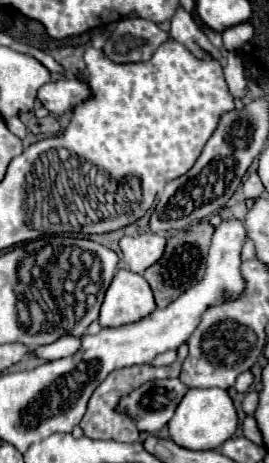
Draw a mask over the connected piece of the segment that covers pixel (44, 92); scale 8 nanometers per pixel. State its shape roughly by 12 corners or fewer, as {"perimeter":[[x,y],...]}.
{"perimeter":[[80,80],[48,82],[38,100],[52,114],[64,114],[88,96]]}

